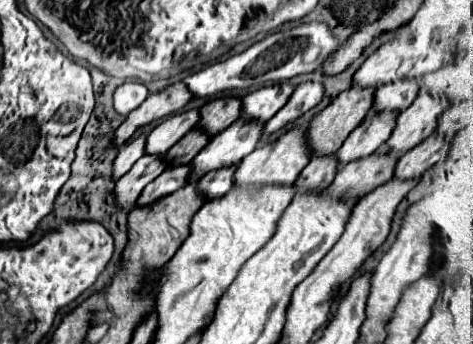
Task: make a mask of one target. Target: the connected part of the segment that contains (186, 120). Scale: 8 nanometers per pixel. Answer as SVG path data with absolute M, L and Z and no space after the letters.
M197 109L175 113L159 123L145 139L145 155L165 155L185 133L193 129L197 121Z

